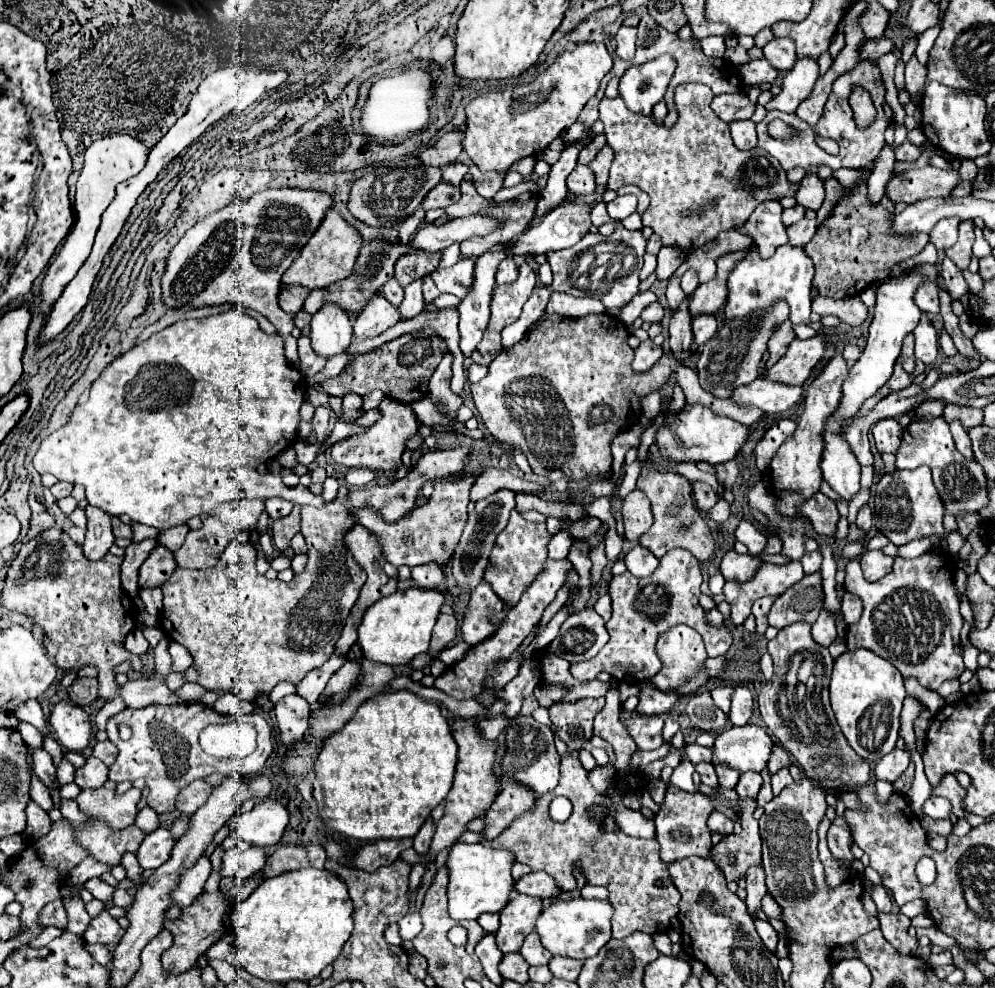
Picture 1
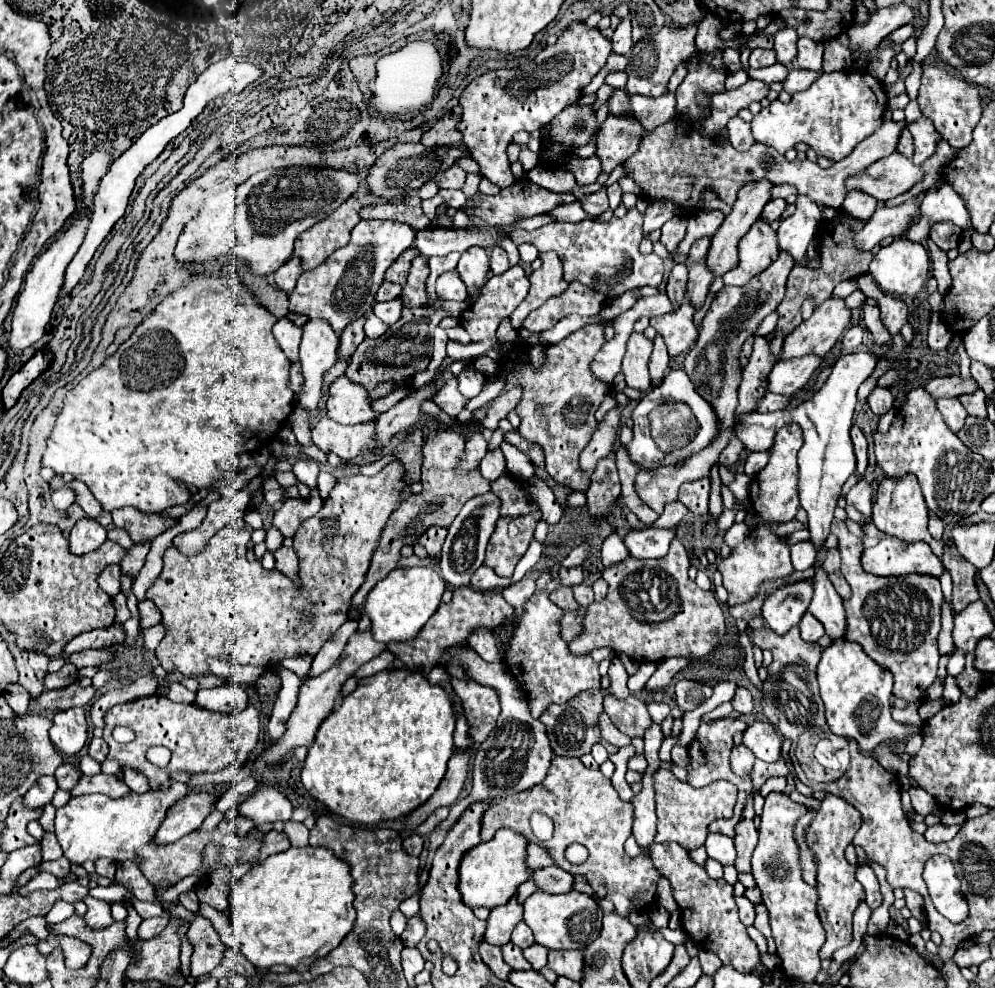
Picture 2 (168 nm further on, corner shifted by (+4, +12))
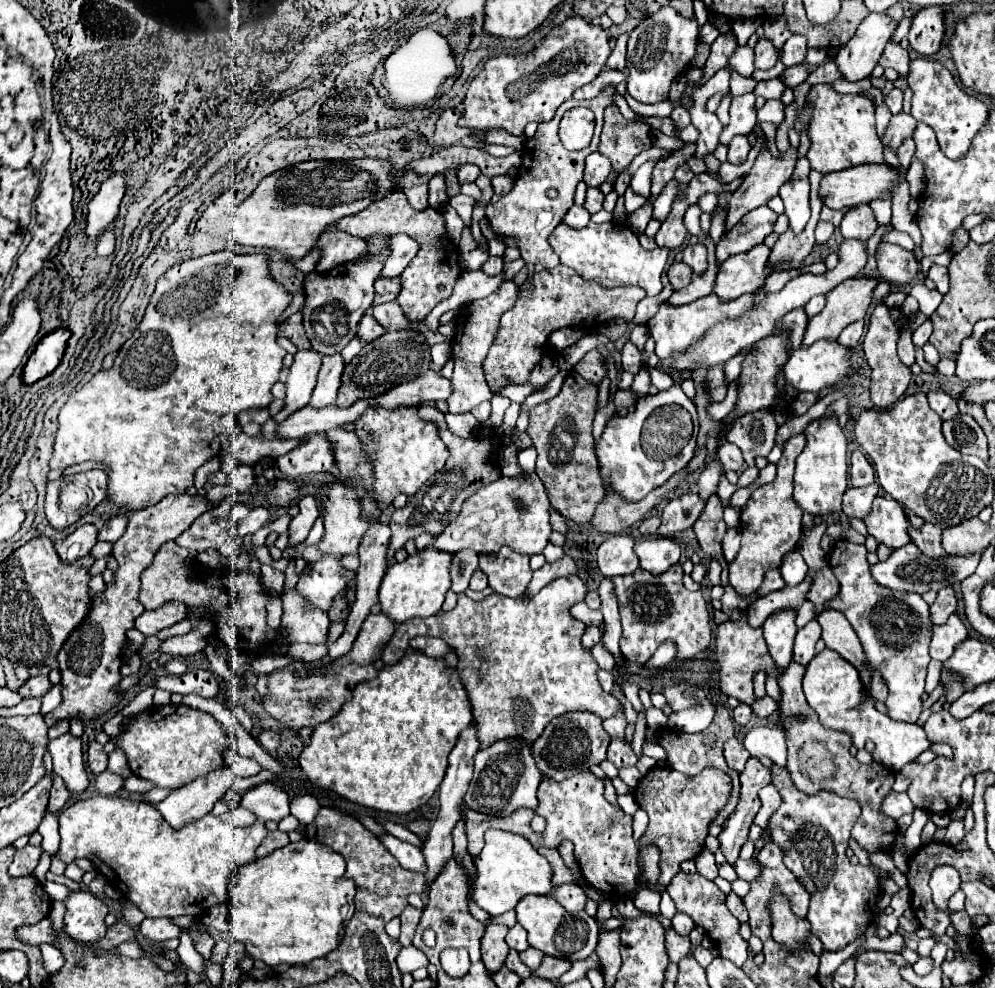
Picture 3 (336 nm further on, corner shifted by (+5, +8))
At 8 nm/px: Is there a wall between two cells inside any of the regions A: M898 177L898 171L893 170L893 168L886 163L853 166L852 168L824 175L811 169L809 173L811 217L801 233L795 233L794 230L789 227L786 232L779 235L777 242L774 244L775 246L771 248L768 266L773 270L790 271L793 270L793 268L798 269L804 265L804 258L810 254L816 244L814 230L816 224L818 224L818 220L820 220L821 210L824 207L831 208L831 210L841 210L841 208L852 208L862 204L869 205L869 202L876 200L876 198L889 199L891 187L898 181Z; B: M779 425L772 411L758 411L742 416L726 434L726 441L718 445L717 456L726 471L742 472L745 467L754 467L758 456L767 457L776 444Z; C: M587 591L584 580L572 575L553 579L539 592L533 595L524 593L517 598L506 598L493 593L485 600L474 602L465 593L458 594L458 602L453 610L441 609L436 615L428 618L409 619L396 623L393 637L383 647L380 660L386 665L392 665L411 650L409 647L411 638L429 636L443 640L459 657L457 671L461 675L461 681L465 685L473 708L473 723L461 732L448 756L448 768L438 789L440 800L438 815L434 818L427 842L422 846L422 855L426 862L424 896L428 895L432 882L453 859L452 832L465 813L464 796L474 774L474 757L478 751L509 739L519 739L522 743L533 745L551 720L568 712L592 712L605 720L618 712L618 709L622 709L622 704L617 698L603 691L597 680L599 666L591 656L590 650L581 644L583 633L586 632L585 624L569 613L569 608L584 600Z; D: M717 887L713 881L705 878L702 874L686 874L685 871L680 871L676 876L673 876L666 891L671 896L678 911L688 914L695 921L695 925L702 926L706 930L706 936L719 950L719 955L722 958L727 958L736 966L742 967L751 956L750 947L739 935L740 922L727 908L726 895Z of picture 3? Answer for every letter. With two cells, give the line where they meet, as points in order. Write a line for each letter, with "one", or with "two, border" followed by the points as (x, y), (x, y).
A: two, border (822, 175), (819, 178), (817, 195), (824, 206)
B: two, border (726, 441), (730, 441), (738, 448), (745, 466)
C: two, border (473, 722), (476, 736), (478, 750)
D: one

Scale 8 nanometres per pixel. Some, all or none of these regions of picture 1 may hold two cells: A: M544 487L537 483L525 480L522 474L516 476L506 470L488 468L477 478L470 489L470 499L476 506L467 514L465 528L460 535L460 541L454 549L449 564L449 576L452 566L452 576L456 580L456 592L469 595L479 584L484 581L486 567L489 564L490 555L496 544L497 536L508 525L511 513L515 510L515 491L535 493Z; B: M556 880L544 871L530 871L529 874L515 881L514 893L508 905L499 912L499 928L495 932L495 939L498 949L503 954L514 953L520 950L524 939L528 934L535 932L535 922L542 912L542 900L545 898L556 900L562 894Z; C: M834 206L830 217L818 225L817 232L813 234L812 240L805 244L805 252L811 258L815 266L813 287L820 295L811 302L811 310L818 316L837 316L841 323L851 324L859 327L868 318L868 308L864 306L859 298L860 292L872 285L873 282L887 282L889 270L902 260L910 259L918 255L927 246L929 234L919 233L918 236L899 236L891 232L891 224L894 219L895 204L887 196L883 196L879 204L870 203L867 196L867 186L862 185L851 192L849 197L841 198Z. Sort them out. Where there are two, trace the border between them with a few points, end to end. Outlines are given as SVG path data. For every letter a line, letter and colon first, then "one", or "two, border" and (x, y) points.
A: two, border (514, 491), (507, 488), (498, 489), (474, 502)
B: two, border (514, 892), (535, 896), (541, 900)
C: two, border (819, 295), (832, 298), (857, 295)

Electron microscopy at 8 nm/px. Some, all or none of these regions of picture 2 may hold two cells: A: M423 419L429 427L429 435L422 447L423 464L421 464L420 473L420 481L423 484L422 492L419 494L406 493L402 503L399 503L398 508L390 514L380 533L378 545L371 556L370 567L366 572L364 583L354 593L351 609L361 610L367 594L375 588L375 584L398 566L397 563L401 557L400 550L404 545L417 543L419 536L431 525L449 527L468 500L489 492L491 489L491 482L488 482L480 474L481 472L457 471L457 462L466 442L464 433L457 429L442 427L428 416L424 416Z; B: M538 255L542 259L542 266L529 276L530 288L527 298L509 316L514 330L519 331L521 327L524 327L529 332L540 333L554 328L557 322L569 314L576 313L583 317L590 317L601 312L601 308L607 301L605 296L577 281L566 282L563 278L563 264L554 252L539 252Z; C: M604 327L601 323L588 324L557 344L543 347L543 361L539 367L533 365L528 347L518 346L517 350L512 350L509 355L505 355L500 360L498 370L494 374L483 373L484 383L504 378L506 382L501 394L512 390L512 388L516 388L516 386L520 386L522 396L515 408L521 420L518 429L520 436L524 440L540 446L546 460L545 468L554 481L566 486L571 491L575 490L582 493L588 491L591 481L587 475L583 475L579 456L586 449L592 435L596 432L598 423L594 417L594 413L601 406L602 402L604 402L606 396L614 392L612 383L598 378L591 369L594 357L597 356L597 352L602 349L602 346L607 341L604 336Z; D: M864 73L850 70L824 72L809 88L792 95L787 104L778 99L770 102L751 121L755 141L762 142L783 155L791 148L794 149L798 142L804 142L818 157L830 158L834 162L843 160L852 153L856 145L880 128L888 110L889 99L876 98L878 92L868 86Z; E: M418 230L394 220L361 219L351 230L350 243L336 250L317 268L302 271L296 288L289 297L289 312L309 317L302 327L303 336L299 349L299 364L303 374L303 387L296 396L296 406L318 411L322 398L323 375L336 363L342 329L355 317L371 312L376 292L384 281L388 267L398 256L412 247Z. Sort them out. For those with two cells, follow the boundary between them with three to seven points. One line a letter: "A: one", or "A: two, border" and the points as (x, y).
A: one
B: two, border (569, 283), (564, 291), (549, 297), (534, 309), (523, 320), (522, 326)
C: one
D: one
E: two, border (309, 319), (311, 317), (325, 319), (339, 333)

